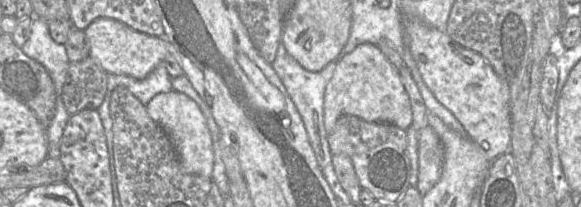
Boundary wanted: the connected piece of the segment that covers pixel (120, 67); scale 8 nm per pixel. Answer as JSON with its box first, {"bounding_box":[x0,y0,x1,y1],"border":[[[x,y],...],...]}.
{"bounding_box":[84,18,170,79],"border":[[[111,18],[95,19],[84,32],[90,44],[89,56],[96,60],[108,74],[144,79],[159,63],[164,61],[170,52],[170,46],[165,37],[155,37],[138,32]]]}

